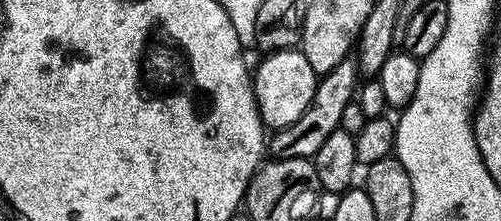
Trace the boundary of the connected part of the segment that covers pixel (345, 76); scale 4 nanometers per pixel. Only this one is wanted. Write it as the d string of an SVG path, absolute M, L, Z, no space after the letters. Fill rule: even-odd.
M348 60L337 64L329 73L318 79L315 95L309 108L293 124L283 130L274 131L269 138L269 154L276 158L309 158L314 159L317 148L335 130L340 129L341 114L347 105L353 102L357 94L357 67L354 61Z

